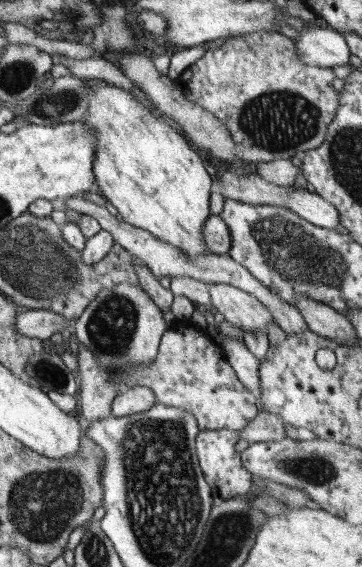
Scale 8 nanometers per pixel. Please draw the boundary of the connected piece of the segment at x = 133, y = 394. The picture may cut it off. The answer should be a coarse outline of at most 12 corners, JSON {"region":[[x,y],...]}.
{"region":[[132,387],[112,401],[112,417],[128,417],[156,405],[148,387]]}

